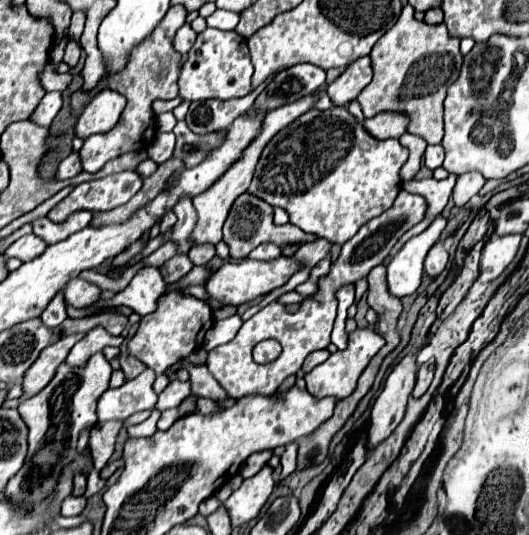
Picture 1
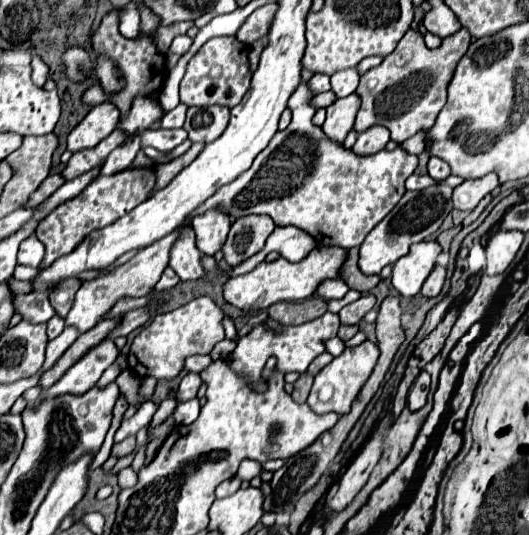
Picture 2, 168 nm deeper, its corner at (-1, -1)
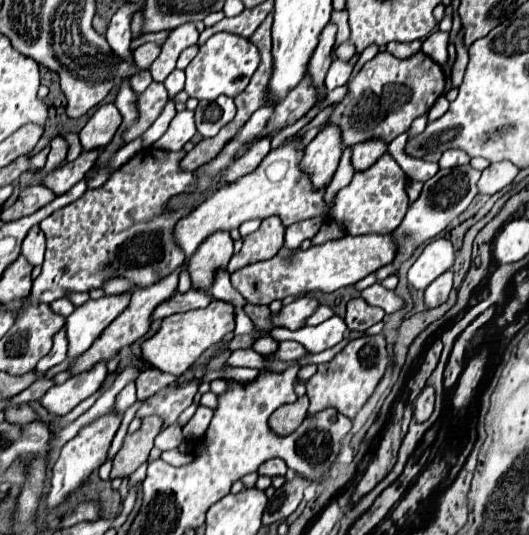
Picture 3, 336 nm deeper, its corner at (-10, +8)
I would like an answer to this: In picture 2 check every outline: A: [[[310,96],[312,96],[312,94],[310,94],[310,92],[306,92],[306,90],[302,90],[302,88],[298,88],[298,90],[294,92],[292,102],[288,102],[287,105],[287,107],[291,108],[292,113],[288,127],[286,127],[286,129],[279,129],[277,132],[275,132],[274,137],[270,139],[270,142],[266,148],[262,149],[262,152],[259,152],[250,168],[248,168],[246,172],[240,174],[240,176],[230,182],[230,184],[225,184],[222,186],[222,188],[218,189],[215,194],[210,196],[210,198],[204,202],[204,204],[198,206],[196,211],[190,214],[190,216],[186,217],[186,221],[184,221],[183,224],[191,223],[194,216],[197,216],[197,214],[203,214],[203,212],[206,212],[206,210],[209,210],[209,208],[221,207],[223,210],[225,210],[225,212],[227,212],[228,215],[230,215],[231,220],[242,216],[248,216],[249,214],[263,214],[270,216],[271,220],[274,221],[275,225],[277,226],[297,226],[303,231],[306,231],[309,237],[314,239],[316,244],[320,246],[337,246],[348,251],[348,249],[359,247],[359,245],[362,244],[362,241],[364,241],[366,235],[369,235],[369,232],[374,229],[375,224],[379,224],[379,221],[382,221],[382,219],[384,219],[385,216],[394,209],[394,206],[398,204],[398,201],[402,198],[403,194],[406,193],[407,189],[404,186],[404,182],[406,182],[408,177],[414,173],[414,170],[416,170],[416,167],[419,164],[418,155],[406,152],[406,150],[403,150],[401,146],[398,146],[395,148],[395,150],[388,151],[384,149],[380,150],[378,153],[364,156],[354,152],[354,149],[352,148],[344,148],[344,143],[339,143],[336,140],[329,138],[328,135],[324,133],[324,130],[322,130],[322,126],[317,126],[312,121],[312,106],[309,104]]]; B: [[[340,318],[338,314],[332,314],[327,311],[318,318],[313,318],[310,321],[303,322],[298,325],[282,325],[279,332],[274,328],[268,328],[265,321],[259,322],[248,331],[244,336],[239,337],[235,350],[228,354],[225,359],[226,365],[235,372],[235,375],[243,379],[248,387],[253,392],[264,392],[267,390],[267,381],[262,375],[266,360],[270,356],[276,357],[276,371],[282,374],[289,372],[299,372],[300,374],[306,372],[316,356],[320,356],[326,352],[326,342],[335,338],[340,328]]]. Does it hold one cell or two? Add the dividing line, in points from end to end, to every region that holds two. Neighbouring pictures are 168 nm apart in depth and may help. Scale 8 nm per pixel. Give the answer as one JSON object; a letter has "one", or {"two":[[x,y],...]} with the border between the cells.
{"A":"one","B":"one"}

